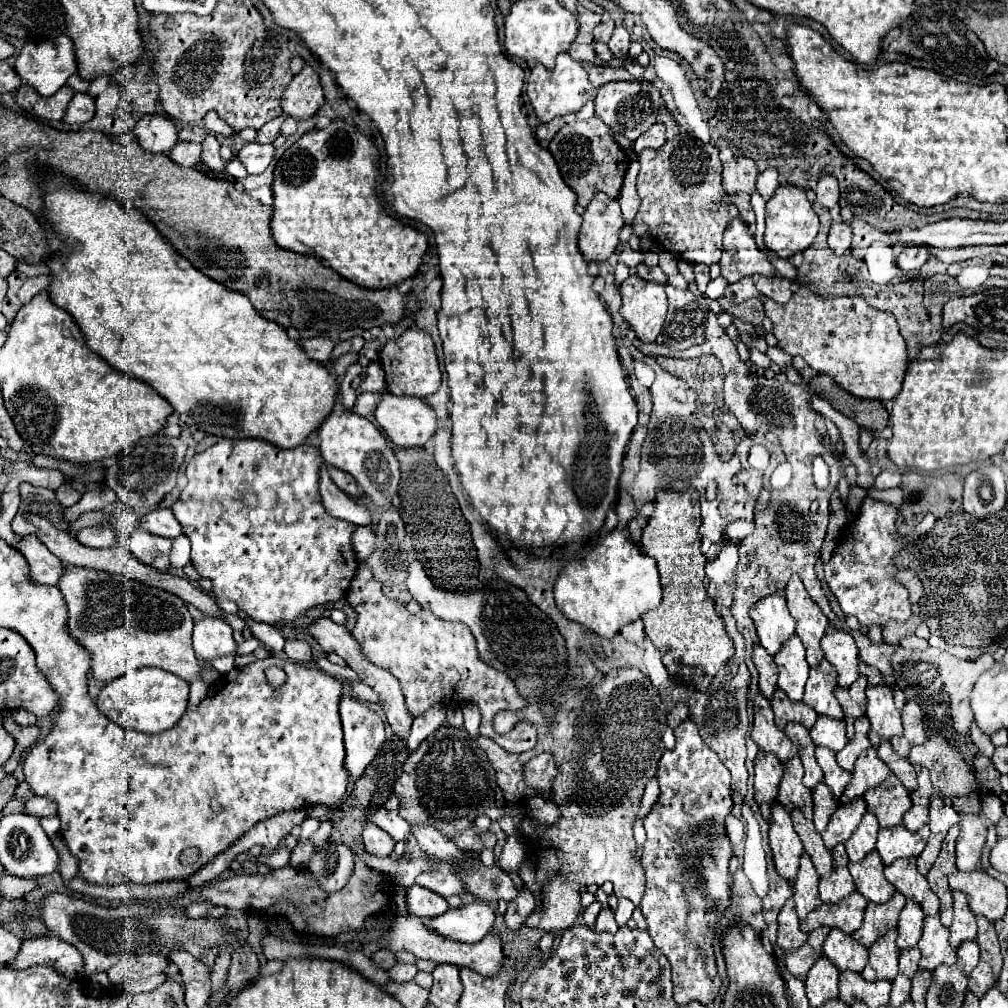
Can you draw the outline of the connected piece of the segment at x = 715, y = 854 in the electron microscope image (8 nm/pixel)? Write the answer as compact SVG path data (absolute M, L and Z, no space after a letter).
M691 720L675 730L675 748L659 760L657 782L661 794L647 814L643 826L647 842L643 844L641 866L647 876L641 912L647 918L649 934L655 946L667 956L673 970L675 1002L685 1006L689 1000L709 1004L721 990L721 976L707 968L707 942L713 928L731 904L729 860L733 846L725 832L725 818L731 814L731 774L705 746Z

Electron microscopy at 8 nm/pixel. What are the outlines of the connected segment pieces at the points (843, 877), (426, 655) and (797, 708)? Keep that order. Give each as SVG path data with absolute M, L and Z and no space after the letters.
M843 844L835 846L833 848L833 870L827 878L821 878L821 882L819 882L819 894L821 894L823 902L835 904L855 890L853 878L847 870L847 862L849 862L849 858L845 852L845 846Z
M361 566L357 570L357 574L355 574L353 582L351 582L351 590L347 592L347 600L357 610L357 616L359 616L357 624L353 628L353 636L361 644L363 654L367 656L369 662L373 662L375 666L380 668L385 668L395 678L399 678L409 712L413 716L419 716L419 714L423 714L435 702L441 702L445 706L449 706L451 702L453 704L473 702L473 704L479 706L481 716L483 716L483 720L481 720L481 736L487 736L487 738L495 740L507 752L531 750L535 746L535 742L537 742L537 728L531 722L519 722L507 734L497 734L493 730L493 716L499 710L513 710L513 712L517 712L517 710L527 706L527 698L521 696L521 692L517 690L517 684L507 674L491 670L491 666L487 666L483 660L479 660L477 648L475 648L475 636L471 634L471 630L465 624L461 624L461 622L449 622L449 620L435 618L435 614L429 612L429 610L421 610L419 614L411 614L403 602L387 600L383 596L381 586L383 584L375 580L373 572L367 566Z
M781 688L775 690L771 704L775 712L775 724L779 728L785 728L787 722L799 722L805 728L811 728L815 724L815 718L817 718L815 710L811 710L811 706L805 706L805 702L789 700Z

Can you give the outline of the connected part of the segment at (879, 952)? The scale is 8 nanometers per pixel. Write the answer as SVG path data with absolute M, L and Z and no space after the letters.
M891 928L885 936L881 936L875 946L869 946L869 962L861 972L867 980L893 980L897 974L897 958L899 948L895 944L897 930Z

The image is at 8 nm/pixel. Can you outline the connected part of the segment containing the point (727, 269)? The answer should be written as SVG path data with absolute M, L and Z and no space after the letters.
M733 218L723 234L723 256L719 260L721 276L727 282L737 282L745 276L763 274L773 276L775 268L767 256L757 250L755 238L749 234L747 224L741 218Z

